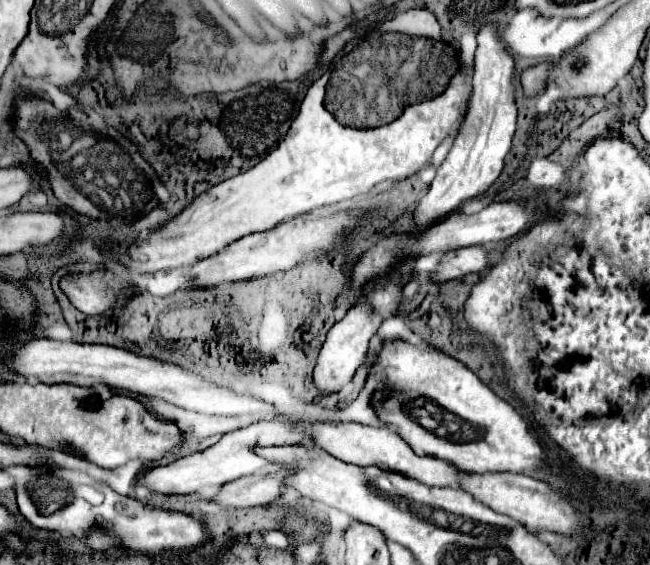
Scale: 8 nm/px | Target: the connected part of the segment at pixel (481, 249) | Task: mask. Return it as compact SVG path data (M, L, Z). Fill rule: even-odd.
M470 245L450 251L442 261L440 271L436 271L432 279L442 283L442 281L458 279L468 273L480 273L488 267L488 253L492 249L494 249L492 245Z

